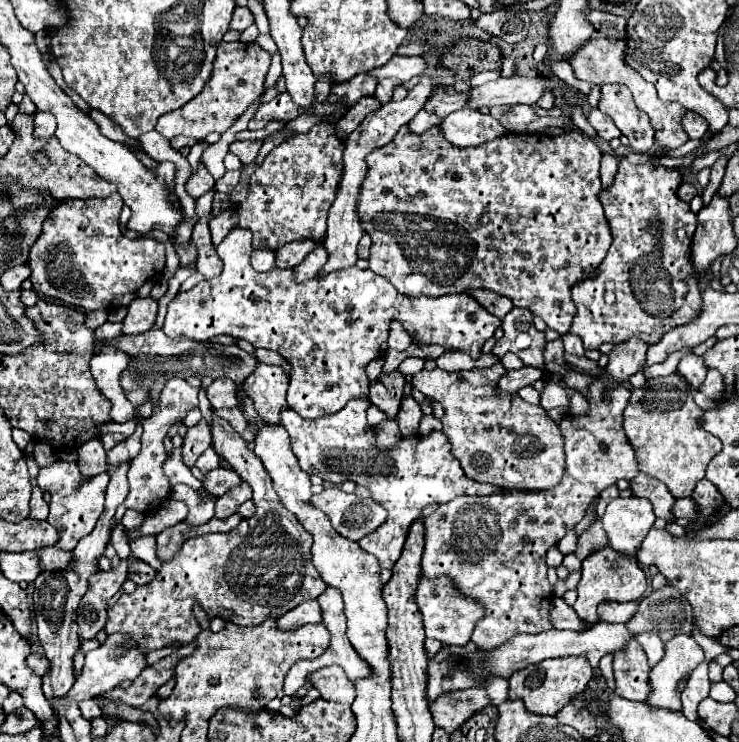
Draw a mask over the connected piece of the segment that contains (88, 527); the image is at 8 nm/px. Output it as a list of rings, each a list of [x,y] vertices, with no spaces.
[[[56,461],[48,467],[42,467],[38,473],[38,487],[52,495],[48,523],[54,525],[58,529],[58,533],[62,535],[62,539],[58,541],[58,547],[66,549],[66,551],[74,549],[78,545],[78,541],[94,529],[98,517],[104,511],[104,491],[106,491],[106,483],[108,483],[108,473],[96,475],[96,479],[90,479],[90,481],[84,481],[80,477],[82,475],[80,475],[76,463],[70,463],[70,461]]]

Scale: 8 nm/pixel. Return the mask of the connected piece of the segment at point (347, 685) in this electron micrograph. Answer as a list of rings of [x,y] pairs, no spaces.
[[[338,665],[314,671],[312,675],[306,677],[306,683],[318,689],[324,701],[336,701],[344,705],[352,705],[354,701],[354,685]]]

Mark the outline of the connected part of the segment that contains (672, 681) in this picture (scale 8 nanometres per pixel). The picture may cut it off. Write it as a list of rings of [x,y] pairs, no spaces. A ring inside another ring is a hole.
[[[674,635],[664,645],[664,657],[650,671],[652,693],[648,705],[666,707],[678,711],[682,707],[676,685],[682,677],[690,675],[692,669],[704,661],[704,651],[690,635]]]

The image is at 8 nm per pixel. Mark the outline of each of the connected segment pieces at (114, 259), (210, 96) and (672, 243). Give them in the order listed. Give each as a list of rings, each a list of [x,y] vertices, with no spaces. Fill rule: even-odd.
[[[112,193],[104,199],[64,201],[42,227],[38,243],[30,251],[32,287],[38,295],[60,299],[82,311],[114,309],[132,299],[148,297],[160,279],[166,249],[164,243],[150,237],[126,239],[118,229],[118,215],[124,206],[122,197]]]
[[[222,41],[218,45],[218,55],[214,61],[214,71],[210,81],[206,83],[204,91],[196,95],[186,107],[180,107],[178,111],[170,111],[158,119],[156,131],[164,135],[166,139],[172,139],[176,135],[204,139],[212,131],[226,131],[232,127],[232,123],[248,109],[248,105],[264,93],[264,77],[270,67],[270,53],[260,49],[256,43],[226,43]]]
[[[626,153],[618,163],[618,173],[612,187],[602,189],[598,195],[606,221],[610,225],[612,245],[596,273],[590,279],[574,285],[572,289],[572,299],[578,307],[578,313],[574,317],[570,333],[578,335],[586,349],[598,349],[602,343],[616,345],[632,337],[644,339],[648,345],[654,345],[666,331],[686,325],[702,313],[698,275],[694,271],[694,265],[690,263],[690,245],[696,231],[696,215],[690,211],[690,205],[678,197],[682,171],[652,163],[654,157],[662,155],[666,153]],[[646,237],[652,239],[652,247],[646,245]]]

